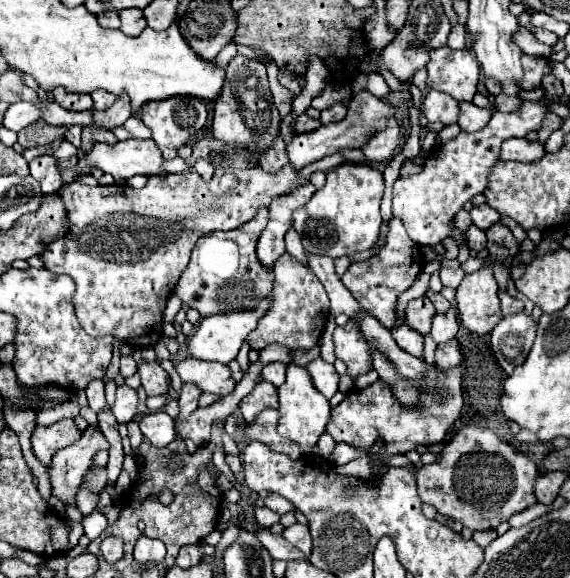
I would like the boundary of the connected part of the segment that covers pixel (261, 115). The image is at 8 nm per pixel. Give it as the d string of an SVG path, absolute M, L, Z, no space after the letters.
M237 54L225 68L225 86L221 88L221 98L215 102L213 136L217 140L235 142L239 148L255 150L259 156L279 134L279 110L271 98L273 94L269 90L265 66L253 58Z

